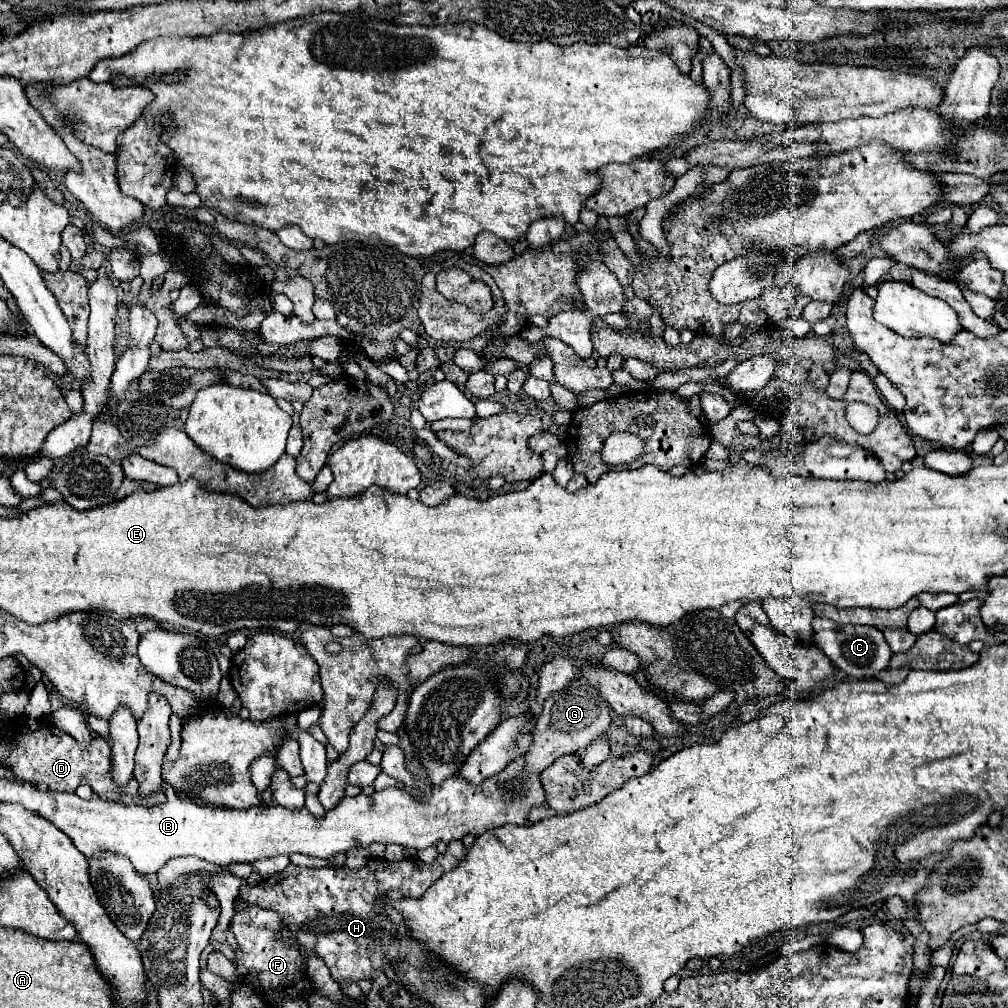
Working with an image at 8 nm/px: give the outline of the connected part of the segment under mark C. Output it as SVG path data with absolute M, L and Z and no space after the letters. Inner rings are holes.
M815 618L813 620L813 632L815 632L815 644L821 652L825 652L825 656L829 656L829 660L843 670L847 676L855 676L859 680L863 678L875 678L881 670L885 670L889 666L891 660L891 648L883 638L883 632L873 628L873 626L841 626L833 620L825 620L825 618Z

